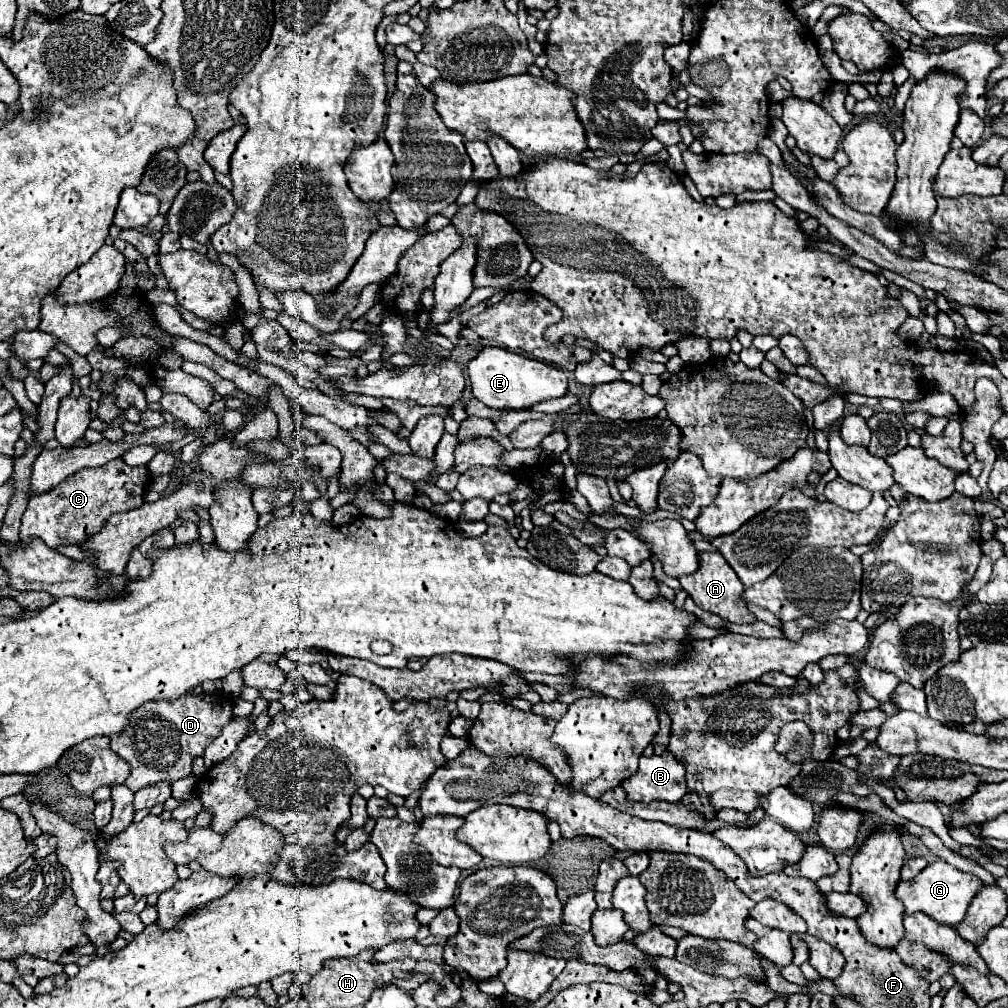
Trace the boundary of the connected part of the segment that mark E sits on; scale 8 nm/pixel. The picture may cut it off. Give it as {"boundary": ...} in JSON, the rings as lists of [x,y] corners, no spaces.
{"boundary":[[[483,348],[479,356],[469,362],[469,380],[471,380],[473,396],[483,404],[487,404],[489,408],[497,408],[497,410],[503,408],[527,410],[539,402],[561,398],[567,392],[567,376],[563,370],[503,348]]]}

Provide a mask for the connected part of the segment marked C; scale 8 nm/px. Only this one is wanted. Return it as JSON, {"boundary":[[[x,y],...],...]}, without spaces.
{"boundary":[[[122,458],[107,462],[96,468],[84,468],[71,474],[59,486],[45,494],[35,494],[21,520],[21,542],[29,542],[31,536],[41,538],[49,548],[63,544],[81,544],[91,538],[91,534],[103,528],[103,522],[111,514],[139,508],[143,504],[143,494],[147,492],[151,474],[147,466],[131,467]]]}

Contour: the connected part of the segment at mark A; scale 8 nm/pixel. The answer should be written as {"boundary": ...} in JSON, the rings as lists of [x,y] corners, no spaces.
{"boundary":[[[703,552],[701,554],[701,564],[699,570],[695,574],[687,574],[683,578],[679,578],[683,590],[693,598],[693,602],[711,614],[717,614],[719,618],[727,620],[727,622],[735,622],[735,624],[753,624],[755,616],[747,610],[747,604],[743,600],[743,590],[745,586],[739,582],[737,574],[731,570],[731,566],[727,566],[723,554],[719,552]]]}

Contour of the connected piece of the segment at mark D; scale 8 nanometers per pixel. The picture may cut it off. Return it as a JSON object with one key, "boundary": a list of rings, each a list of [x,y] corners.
{"boundary":[[[187,692],[175,700],[155,700],[139,706],[129,714],[131,722],[123,732],[111,736],[111,750],[131,764],[125,786],[137,792],[143,786],[167,780],[175,782],[191,774],[193,760],[203,756],[205,748],[233,720],[231,700],[225,694],[197,696]]]}

